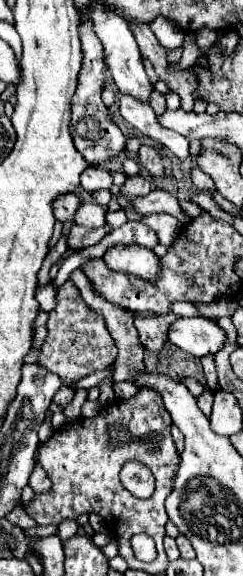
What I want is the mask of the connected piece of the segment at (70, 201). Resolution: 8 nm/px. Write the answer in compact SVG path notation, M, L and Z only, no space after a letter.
M65 193L65 195L59 195L55 201L53 201L53 213L55 213L55 219L59 221L71 221L75 211L79 209L81 201L77 199L75 193Z

